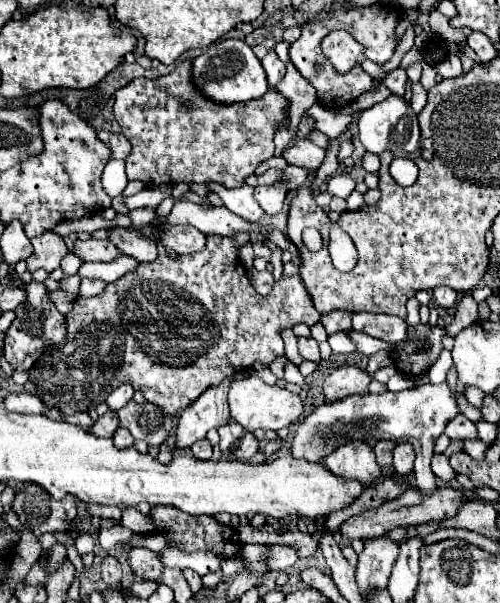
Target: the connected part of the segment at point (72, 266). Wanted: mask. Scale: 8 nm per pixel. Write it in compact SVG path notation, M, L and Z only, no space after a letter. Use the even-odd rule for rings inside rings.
M68 253L68 255L62 259L62 271L64 271L66 275L76 275L78 269L80 269L80 261L78 261L78 257Z

